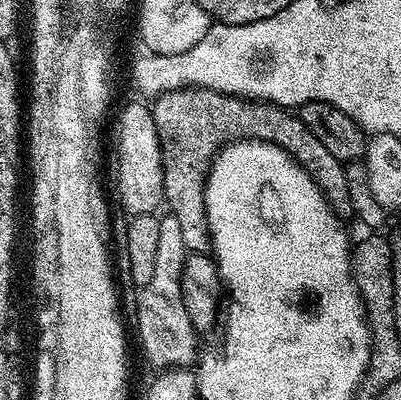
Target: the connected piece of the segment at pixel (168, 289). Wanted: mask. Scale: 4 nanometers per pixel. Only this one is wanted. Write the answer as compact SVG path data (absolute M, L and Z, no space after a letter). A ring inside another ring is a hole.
M166 213L159 218L159 242L156 244L152 280L139 290L136 309L136 327L145 357L156 369L188 367L198 357L198 332L190 321L183 304L182 278L186 263L184 227L177 214ZM198 351L198 352L197 352Z

